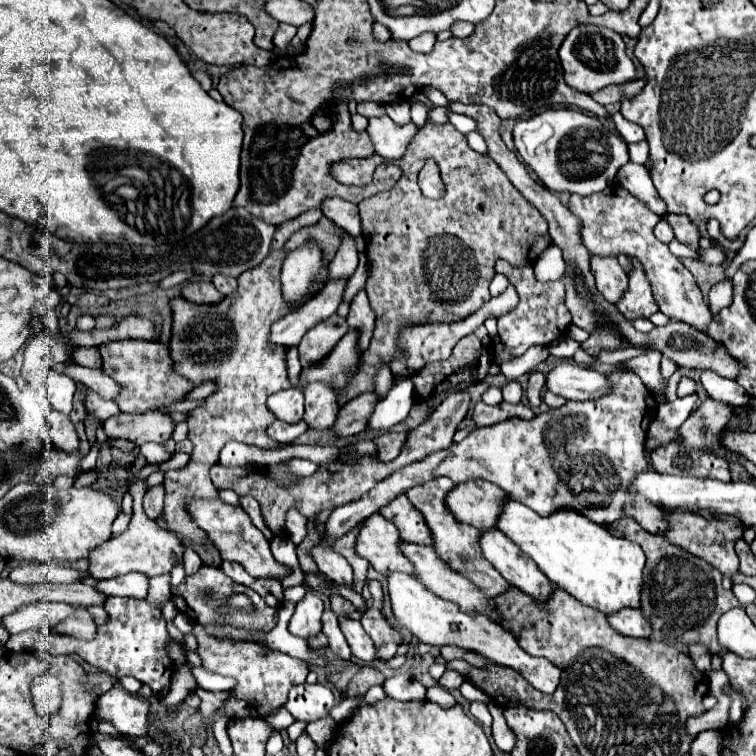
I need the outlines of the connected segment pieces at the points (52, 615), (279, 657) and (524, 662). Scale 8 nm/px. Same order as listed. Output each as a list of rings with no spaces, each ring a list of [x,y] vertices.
[[[40,601],[30,603],[2,619],[2,625],[8,629],[10,635],[28,631],[28,629],[54,629],[60,621],[64,621],[72,613],[72,605],[68,603],[54,603],[54,601]]]
[[[196,625],[192,629],[192,633],[196,633],[198,639],[198,653],[204,661],[204,669],[212,671],[212,673],[220,673],[220,675],[230,675],[238,681],[238,685],[230,691],[230,697],[226,699],[226,703],[220,707],[220,711],[214,715],[212,723],[220,717],[220,713],[224,711],[230,719],[234,717],[264,717],[268,713],[272,713],[274,709],[282,707],[286,703],[288,691],[294,685],[300,685],[306,681],[308,675],[308,665],[300,659],[288,657],[286,653],[280,651],[270,651],[264,649],[264,645],[258,643],[236,643],[236,641],[214,641],[212,637],[208,637],[200,625]]]
[[[390,573],[388,589],[390,589],[392,611],[394,611],[398,625],[410,629],[418,641],[428,643],[428,645],[436,645],[436,647],[456,645],[456,647],[472,649],[472,651],[492,659],[498,665],[504,665],[504,667],[518,671],[538,691],[542,691],[542,693],[556,691],[556,685],[560,683],[560,669],[556,669],[556,665],[552,665],[546,659],[532,657],[530,653],[526,653],[518,645],[516,637],[508,629],[502,629],[502,625],[490,621],[484,615],[476,615],[476,619],[474,619],[472,615],[460,611],[460,607],[456,603],[446,601],[442,597],[436,597],[430,589],[420,585],[420,581],[416,581],[416,577],[406,575],[406,573]]]

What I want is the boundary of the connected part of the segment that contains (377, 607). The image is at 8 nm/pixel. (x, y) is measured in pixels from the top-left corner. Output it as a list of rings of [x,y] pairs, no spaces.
[[[372,581],[370,583],[370,593],[374,597],[374,603],[372,607],[368,607],[368,611],[364,613],[362,617],[362,627],[364,631],[372,637],[376,649],[378,649],[378,655],[380,659],[392,659],[402,643],[402,635],[390,627],[390,623],[386,621],[384,613],[382,613],[382,599],[384,599],[384,593],[382,593],[382,587],[380,583]]]

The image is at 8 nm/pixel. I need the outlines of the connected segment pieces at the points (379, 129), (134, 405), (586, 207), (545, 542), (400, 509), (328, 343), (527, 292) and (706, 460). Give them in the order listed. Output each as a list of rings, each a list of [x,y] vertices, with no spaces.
[[[388,115],[372,117],[368,125],[368,135],[376,147],[376,153],[386,159],[398,159],[408,147],[408,141],[416,135],[416,125],[396,125]]]
[[[126,339],[126,341],[116,341],[108,345],[100,345],[100,355],[102,355],[102,371],[112,377],[120,385],[120,393],[116,395],[116,405],[120,407],[122,413],[148,413],[148,411],[158,411],[164,407],[170,407],[176,401],[184,401],[186,395],[194,389],[192,383],[186,377],[176,375],[172,369],[172,359],[168,353],[166,345],[154,345],[150,341],[138,341],[138,339]]]
[[[612,185],[606,191],[600,191],[588,197],[570,195],[568,207],[582,221],[582,241],[592,255],[606,257],[606,255],[624,253],[624,255],[636,257],[644,265],[646,277],[652,285],[652,293],[660,311],[668,315],[670,319],[676,319],[700,329],[702,333],[708,331],[708,325],[712,321],[710,307],[706,305],[702,291],[696,279],[692,277],[692,273],[680,263],[678,257],[674,257],[668,251],[668,245],[656,241],[652,229],[660,221],[660,217],[652,213],[648,205],[644,205],[644,201],[632,197],[632,193],[628,193],[626,189]]]
[[[508,501],[502,509],[502,515],[498,519],[498,529],[510,537],[528,557],[532,557],[536,561],[536,565],[544,571],[544,575],[556,583],[560,589],[564,589],[566,593],[570,593],[572,597],[576,597],[578,601],[582,601],[584,605],[590,605],[602,613],[616,613],[624,607],[640,607],[640,591],[642,591],[642,569],[644,569],[644,551],[640,549],[640,545],[628,541],[628,539],[620,539],[610,535],[604,527],[598,527],[594,523],[590,523],[590,519],[584,519],[580,513],[576,511],[556,511],[550,517],[540,517],[538,513],[534,513],[532,509],[528,509],[526,505],[518,503],[518,501]]]
[[[400,495],[396,497],[390,505],[386,505],[380,515],[388,521],[392,521],[402,537],[410,543],[418,543],[418,545],[426,545],[430,547],[432,545],[432,533],[422,517],[422,513],[408,501],[406,495]]]
[[[338,313],[308,329],[304,339],[298,343],[302,369],[308,369],[308,365],[316,365],[320,357],[326,357],[332,351],[332,345],[336,345],[336,341],[340,341],[340,337],[348,333],[348,329],[350,327],[346,323],[346,317],[340,317]]]
[[[498,261],[494,271],[500,275],[506,275],[510,285],[516,289],[516,293],[520,297],[518,305],[498,319],[498,335],[514,357],[524,355],[526,349],[532,345],[548,347],[550,343],[554,343],[556,339],[566,335],[566,331],[572,323],[572,317],[564,305],[564,283],[562,281],[540,283],[534,277],[532,265],[516,267],[516,265],[508,265],[508,261]]]
[[[706,399],[700,403],[700,407],[682,423],[680,433],[684,439],[684,445],[678,443],[670,443],[668,447],[656,449],[652,451],[652,467],[658,473],[670,473],[670,475],[692,475],[692,477],[712,477],[712,479],[722,479],[722,481],[732,481],[730,475],[730,467],[724,459],[718,459],[716,455],[712,455],[706,449],[718,447],[716,443],[716,435],[720,433],[722,427],[728,425],[730,417],[732,417],[732,405],[722,403],[722,401],[714,401],[714,399]]]

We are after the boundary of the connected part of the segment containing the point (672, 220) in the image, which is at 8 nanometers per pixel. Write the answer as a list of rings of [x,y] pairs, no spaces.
[[[668,215],[664,219],[672,225],[678,241],[682,241],[684,245],[690,245],[692,249],[698,249],[698,243],[700,243],[702,235],[700,235],[700,229],[688,217],[684,217],[684,215]]]

